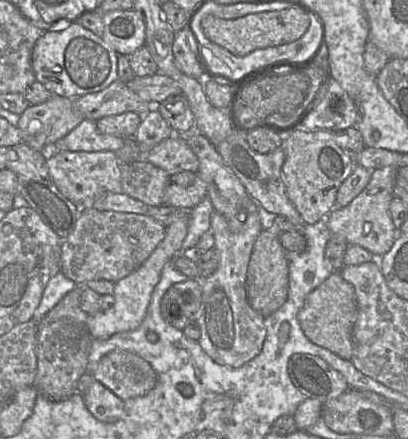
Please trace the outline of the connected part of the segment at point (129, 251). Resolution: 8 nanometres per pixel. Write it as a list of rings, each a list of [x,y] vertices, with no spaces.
[[[82,207],[72,232],[61,242],[60,271],[77,285],[84,285],[91,280],[115,283],[149,258],[164,239],[166,228],[146,214]]]

